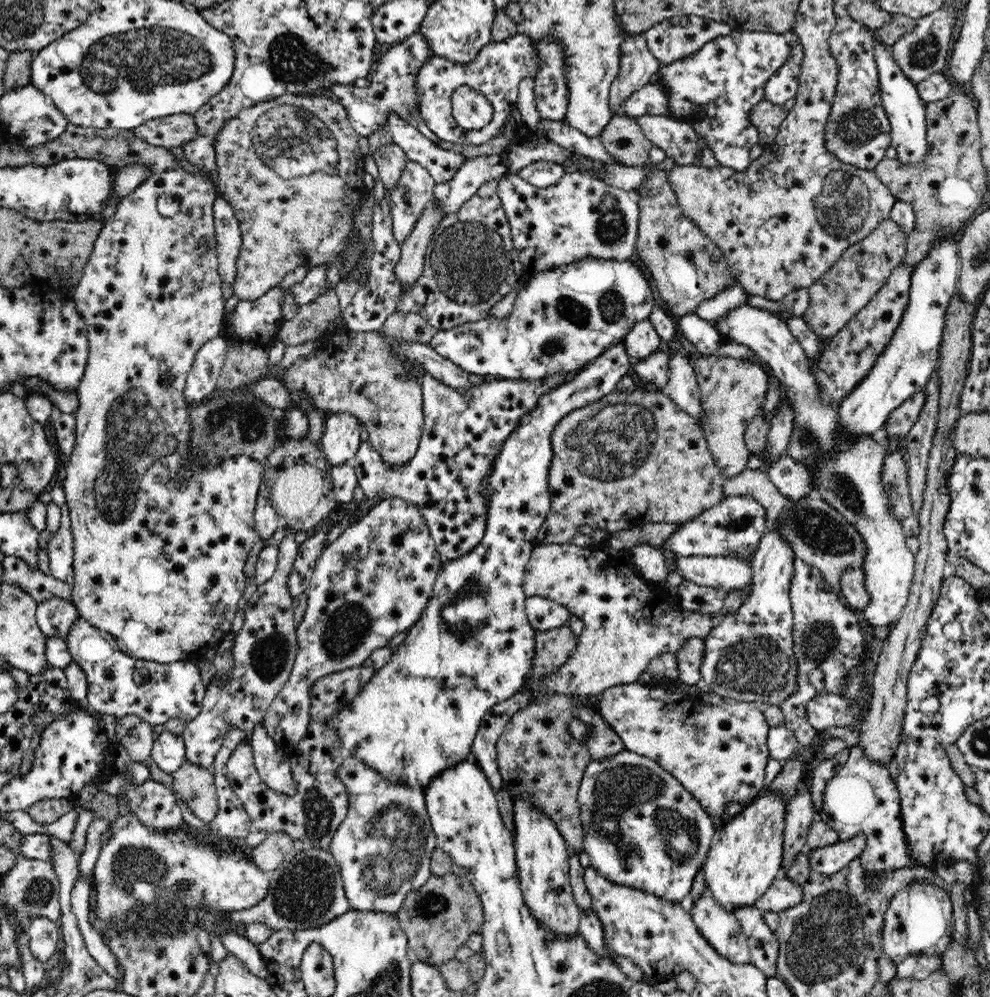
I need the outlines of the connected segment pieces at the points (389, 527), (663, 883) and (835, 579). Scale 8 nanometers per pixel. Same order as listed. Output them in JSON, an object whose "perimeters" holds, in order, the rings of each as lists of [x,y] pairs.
{"perimeters":[[[[400,498],[377,503],[365,516],[346,529],[339,538],[323,550],[316,561],[305,593],[308,596],[306,614],[297,627],[298,650],[289,679],[272,701],[262,726],[270,738],[290,754],[308,732],[312,708],[312,688],[320,678],[342,670],[360,667],[375,650],[388,647],[392,638],[408,631],[425,612],[432,587],[441,567],[436,542],[420,510]]],[[[624,747],[622,750],[615,752],[614,756],[608,756],[608,758],[604,758],[604,760],[593,760],[588,768],[586,768],[584,778],[582,778],[582,782],[580,782],[578,801],[580,801],[581,825],[585,830],[582,851],[588,853],[590,864],[600,875],[620,885],[632,886],[648,893],[654,893],[660,897],[664,897],[664,899],[668,899],[668,901],[681,902],[682,898],[690,892],[696,871],[699,866],[707,860],[706,856],[711,848],[710,838],[712,838],[714,831],[719,828],[715,827],[714,821],[710,814],[708,814],[708,811],[704,809],[702,803],[700,803],[672,773],[660,766],[658,762],[636,754]]],[[[746,467],[744,472],[730,478],[725,483],[727,496],[743,495],[749,497],[764,508],[766,513],[766,531],[777,530],[792,549],[792,555],[806,564],[816,567],[825,578],[825,585],[839,592],[841,572],[847,567],[860,567],[866,556],[866,547],[852,527],[838,511],[820,499],[814,491],[800,500],[791,500],[784,495],[764,470]]]]}

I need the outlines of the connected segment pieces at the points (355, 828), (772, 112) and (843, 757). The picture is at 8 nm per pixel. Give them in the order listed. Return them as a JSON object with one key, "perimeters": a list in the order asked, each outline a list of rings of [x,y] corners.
{"perimeters":[[[[356,756],[344,760],[338,775],[342,777],[348,791],[349,806],[346,818],[339,824],[328,849],[340,866],[349,905],[360,911],[397,914],[405,894],[422,886],[432,876],[430,865],[437,840],[426,810],[424,789],[422,785],[404,786],[396,781],[390,782],[386,776],[376,772]]],[[[764,98],[756,108],[752,108],[752,123],[758,127],[759,144],[766,146],[773,144],[778,135],[780,124],[786,118],[788,110],[784,109],[784,105],[770,102]]],[[[850,747],[842,748],[839,752],[836,752],[834,756],[830,758],[822,758],[822,761],[813,770],[812,787],[810,793],[812,793],[812,799],[814,799],[814,807],[819,815],[819,810],[822,808],[825,788],[827,782],[842,768],[844,764],[848,762],[850,755]]]]}

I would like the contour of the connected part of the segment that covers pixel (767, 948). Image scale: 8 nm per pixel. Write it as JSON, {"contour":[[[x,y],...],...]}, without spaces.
{"contour":[[[742,905],[733,913],[747,936],[750,964],[760,968],[767,978],[776,977],[778,945],[773,930],[764,920],[763,911],[755,905]]]}

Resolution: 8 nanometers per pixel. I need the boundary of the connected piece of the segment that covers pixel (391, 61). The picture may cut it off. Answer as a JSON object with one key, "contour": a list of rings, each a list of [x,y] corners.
{"contour":[[[417,31],[377,56],[374,66],[376,70],[369,85],[365,87],[356,87],[354,84],[330,86],[332,92],[338,96],[340,103],[346,107],[350,126],[360,137],[368,139],[378,132],[389,131],[386,122],[392,114],[412,123],[412,116],[419,112],[420,72],[431,62],[432,55],[434,55],[430,47],[428,38]]]}

